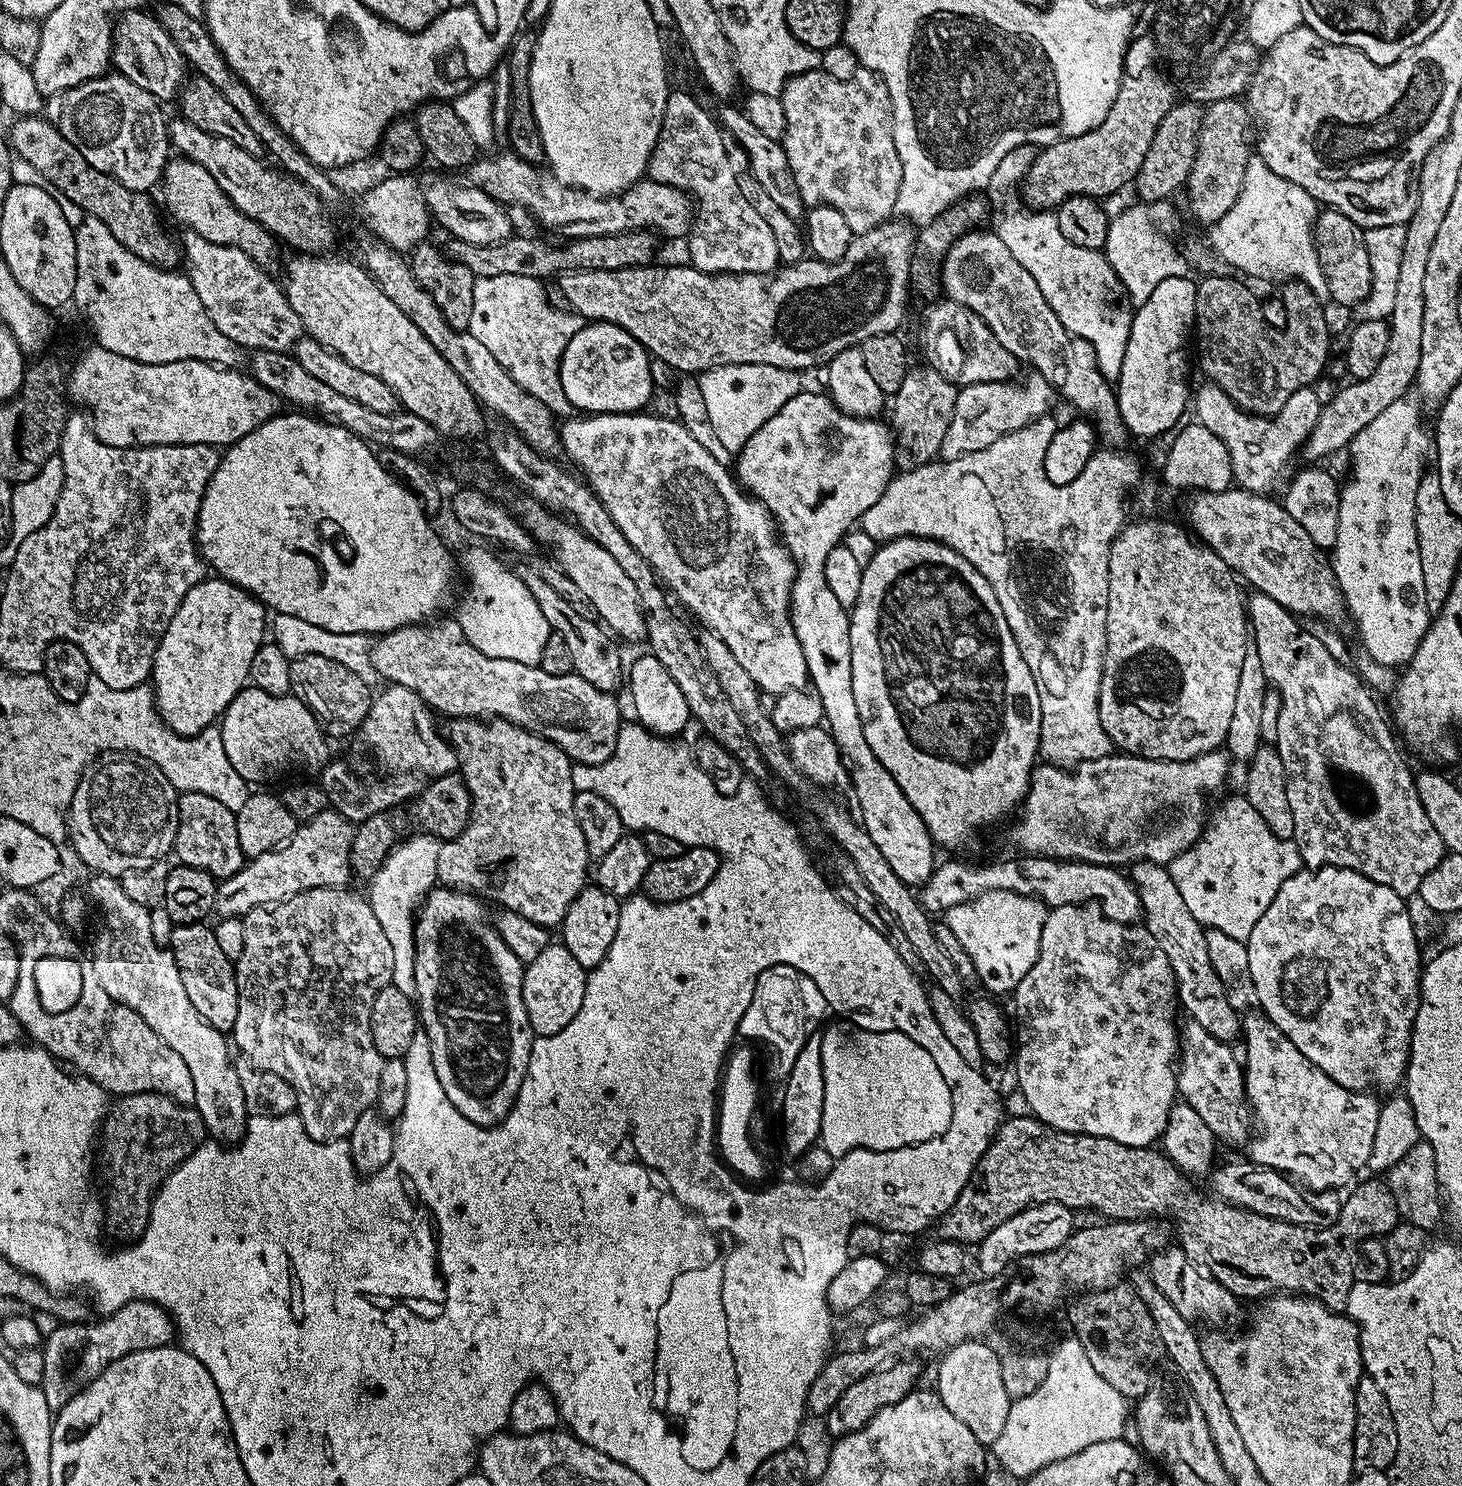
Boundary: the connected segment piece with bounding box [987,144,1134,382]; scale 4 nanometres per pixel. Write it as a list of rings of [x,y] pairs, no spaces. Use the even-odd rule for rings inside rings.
[[[1034,144],[1014,146],[1014,150],[1004,155],[994,169],[987,186],[996,203],[994,231],[1006,244],[1006,250],[1030,270],[1030,278],[1038,282],[1038,290],[1042,292],[1042,298],[1046,298],[1050,310],[1058,316],[1058,322],[1066,326],[1071,336],[1090,342],[1098,370],[1107,380],[1114,382],[1120,377],[1122,358],[1126,358],[1134,305],[1108,259],[1095,248],[1074,246],[1074,242],[1063,237],[1062,230],[1058,230],[1055,211],[1033,210],[1018,195],[1017,188],[1023,185],[1037,151]]]

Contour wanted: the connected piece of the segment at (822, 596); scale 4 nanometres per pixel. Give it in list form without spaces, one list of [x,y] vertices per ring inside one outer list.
[[[801,391],[765,422],[735,457],[734,476],[740,487],[753,500],[759,500],[771,514],[778,535],[796,564],[790,601],[794,634],[806,658],[811,691],[822,702],[823,723],[834,738],[836,749],[840,751],[840,757],[844,759],[848,769],[850,789],[856,795],[855,811],[858,819],[864,825],[866,834],[870,834],[874,846],[878,846],[882,858],[886,858],[890,870],[894,870],[894,874],[898,874],[904,884],[919,886],[926,882],[926,878],[930,878],[938,863],[938,856],[932,853],[934,845],[926,830],[926,822],[922,822],[918,810],[910,806],[910,798],[902,794],[898,782],[890,778],[890,770],[886,770],[886,766],[882,766],[882,762],[874,758],[874,750],[870,750],[866,734],[862,734],[862,718],[858,718],[850,674],[850,612],[839,604],[828,588],[824,571],[830,550],[842,544],[845,539],[843,536],[851,528],[857,527],[862,514],[866,514],[866,510],[870,510],[870,506],[874,506],[874,502],[882,498],[886,486],[892,481],[894,436],[887,423],[879,424],[881,421],[876,418],[857,418],[846,414],[833,402],[831,396],[820,392]]]

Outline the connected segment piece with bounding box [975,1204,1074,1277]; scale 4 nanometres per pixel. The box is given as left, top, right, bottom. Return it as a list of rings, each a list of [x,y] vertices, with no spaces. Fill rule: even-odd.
[[[1034,1204],[1031,1208],[1024,1208],[1014,1214],[1002,1226],[990,1230],[986,1238],[980,1241],[975,1249],[976,1260],[985,1277],[998,1276],[1005,1271],[1007,1264],[1015,1265],[1030,1256],[1040,1256],[1043,1252],[1049,1252],[1055,1248],[1061,1248],[1068,1243],[1068,1237],[1074,1231],[1072,1224],[1073,1209],[1061,1204]]]

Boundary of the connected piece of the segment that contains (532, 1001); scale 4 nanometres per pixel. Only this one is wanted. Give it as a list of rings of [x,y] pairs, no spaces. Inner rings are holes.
[[[562,942],[549,943],[533,964],[527,965],[522,982],[522,998],[526,1002],[526,1014],[530,1018],[530,1026],[536,1036],[553,1036],[558,1030],[566,1030],[570,1022],[574,1022],[574,1014],[582,1006],[582,998],[586,994],[588,972],[578,966],[574,954],[566,950]]]

